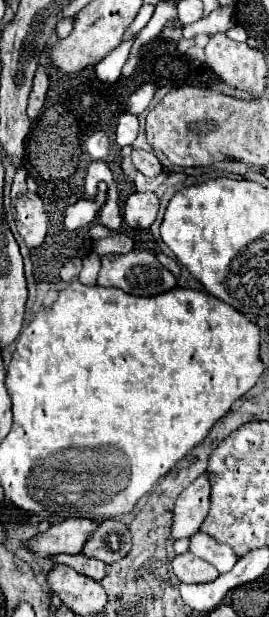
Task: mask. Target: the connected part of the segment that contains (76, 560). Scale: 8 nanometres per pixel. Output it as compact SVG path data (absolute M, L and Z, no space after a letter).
M78 553L78 555L56 555L54 561L62 563L62 565L68 565L68 567L72 567L74 571L78 571L86 577L92 577L94 581L102 581L104 575L106 575L106 565L104 563L100 563L96 559L90 559L82 553Z

